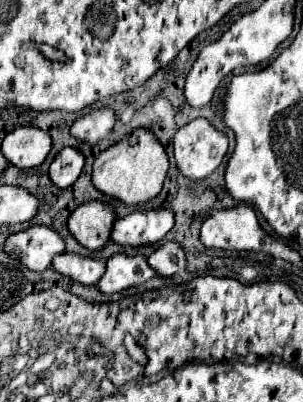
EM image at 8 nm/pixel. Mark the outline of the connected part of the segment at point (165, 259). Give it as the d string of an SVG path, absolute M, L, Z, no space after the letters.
M170 242L170 244L160 246L154 254L150 254L148 264L158 276L168 280L186 268L186 256L184 256L184 250L180 244Z

